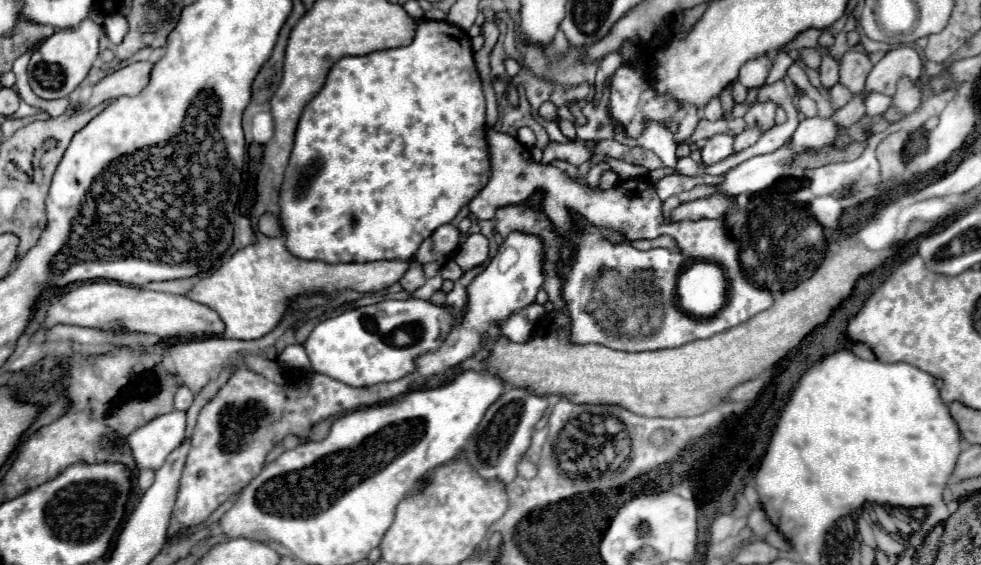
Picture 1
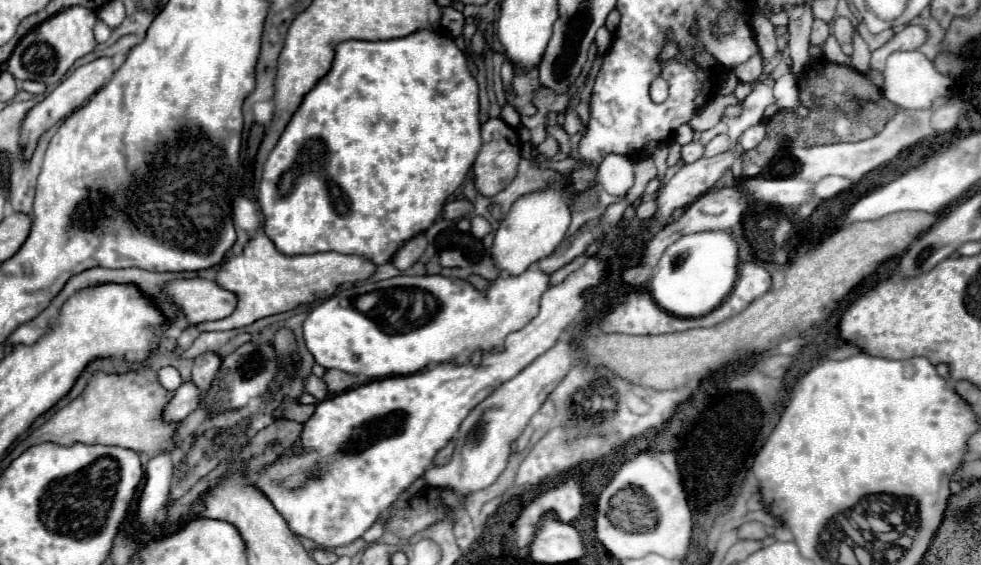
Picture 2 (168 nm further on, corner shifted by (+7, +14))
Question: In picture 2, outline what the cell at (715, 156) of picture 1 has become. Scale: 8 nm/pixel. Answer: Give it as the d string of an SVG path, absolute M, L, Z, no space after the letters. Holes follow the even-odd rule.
M689 142L681 150L681 160L683 162L695 162L697 158L703 156L703 152L705 152L705 146L701 142Z

